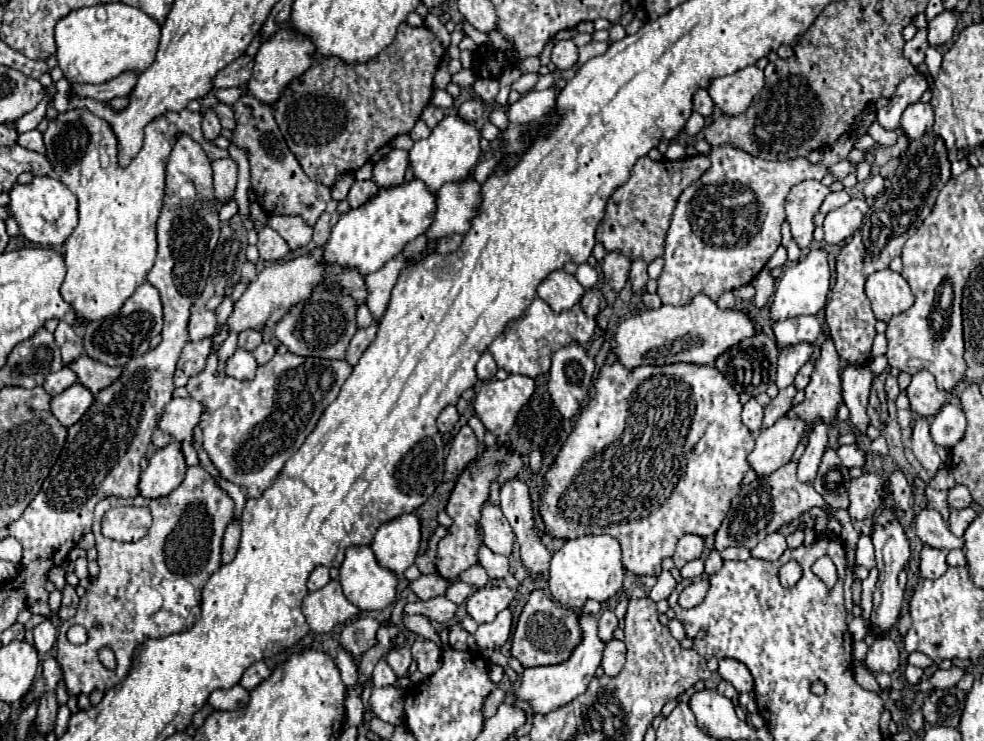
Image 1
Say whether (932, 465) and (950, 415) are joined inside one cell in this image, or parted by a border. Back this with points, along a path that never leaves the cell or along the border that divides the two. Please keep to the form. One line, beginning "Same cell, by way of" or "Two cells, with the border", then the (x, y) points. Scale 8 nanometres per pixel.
Two cells, with the border (929, 419), (930, 435), (933, 439), (933, 442), (937, 444), (937, 446), (948, 448), (951, 451)

